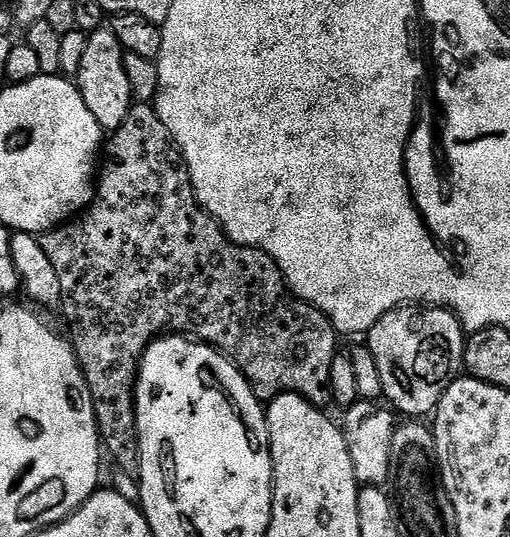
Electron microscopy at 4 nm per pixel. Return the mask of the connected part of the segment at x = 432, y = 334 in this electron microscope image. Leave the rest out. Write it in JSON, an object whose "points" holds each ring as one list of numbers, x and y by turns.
{"points":[[440,307,393,309,383,315,379,323,368,326,368,337,367,347,383,381,384,400,389,400,398,414,406,413,409,419,432,414,465,359,467,334,457,322,457,316]]}

